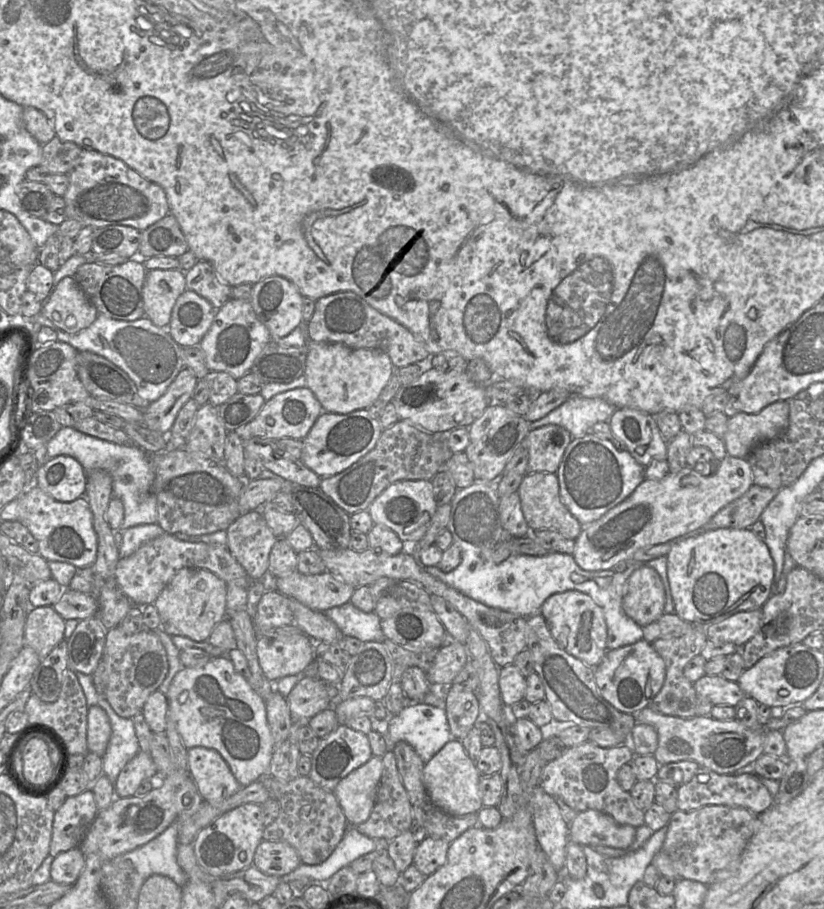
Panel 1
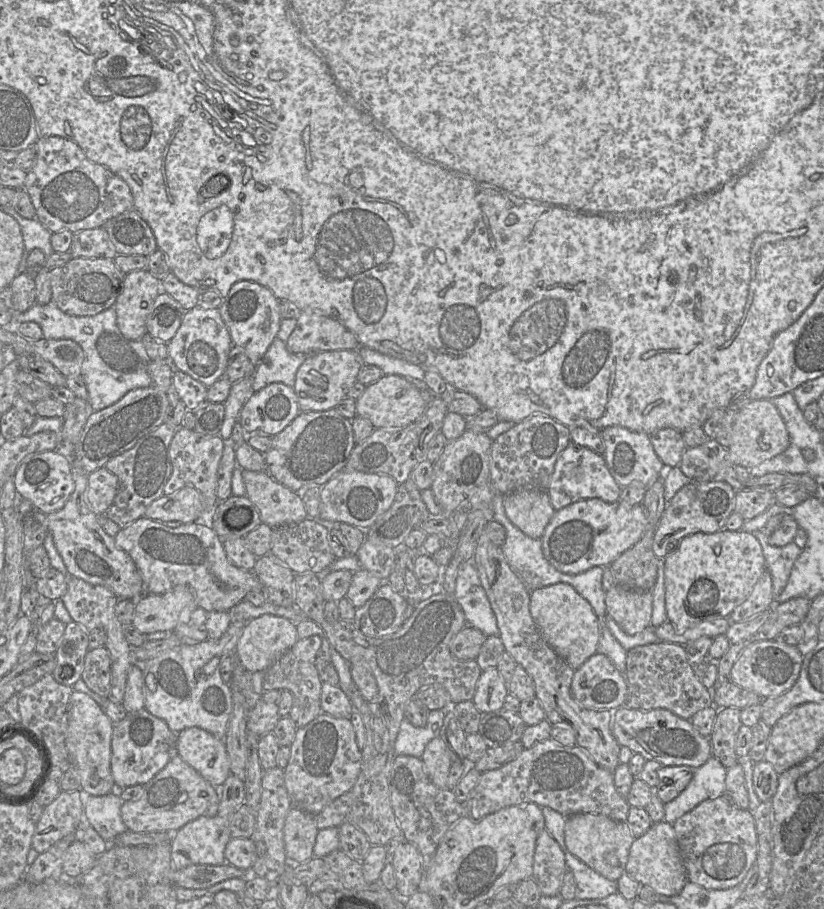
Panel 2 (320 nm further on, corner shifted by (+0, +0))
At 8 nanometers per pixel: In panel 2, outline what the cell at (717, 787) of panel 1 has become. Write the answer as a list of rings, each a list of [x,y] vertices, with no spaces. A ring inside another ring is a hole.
[[[662,766],[658,770],[659,782],[653,791],[664,803],[675,799],[689,784],[694,770],[689,766]]]

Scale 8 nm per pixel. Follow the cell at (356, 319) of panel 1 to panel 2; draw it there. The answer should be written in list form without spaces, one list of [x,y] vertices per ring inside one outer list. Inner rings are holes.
[[[302,311],[286,345],[292,353],[310,355],[322,351],[357,350],[360,343],[338,320],[312,311]]]

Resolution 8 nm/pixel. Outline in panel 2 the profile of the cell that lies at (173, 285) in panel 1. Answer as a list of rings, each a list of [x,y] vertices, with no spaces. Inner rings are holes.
[[[146,269],[125,274],[113,307],[117,326],[127,340],[140,340],[147,332],[147,317],[161,291],[161,281]],[[142,302],[147,303],[146,307],[142,308]]]

